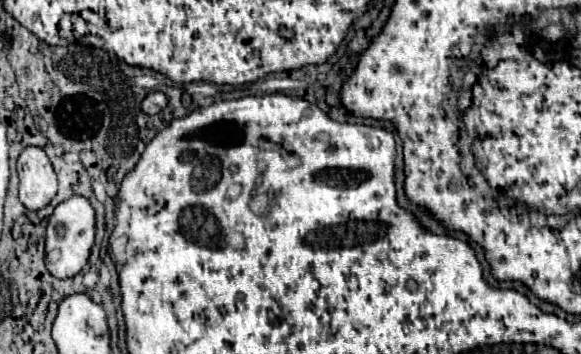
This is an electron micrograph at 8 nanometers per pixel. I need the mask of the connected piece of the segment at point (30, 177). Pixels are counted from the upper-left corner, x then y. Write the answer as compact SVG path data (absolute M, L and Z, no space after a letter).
M28 146L18 156L18 180L20 180L20 202L28 210L44 208L56 196L56 174L42 148Z

